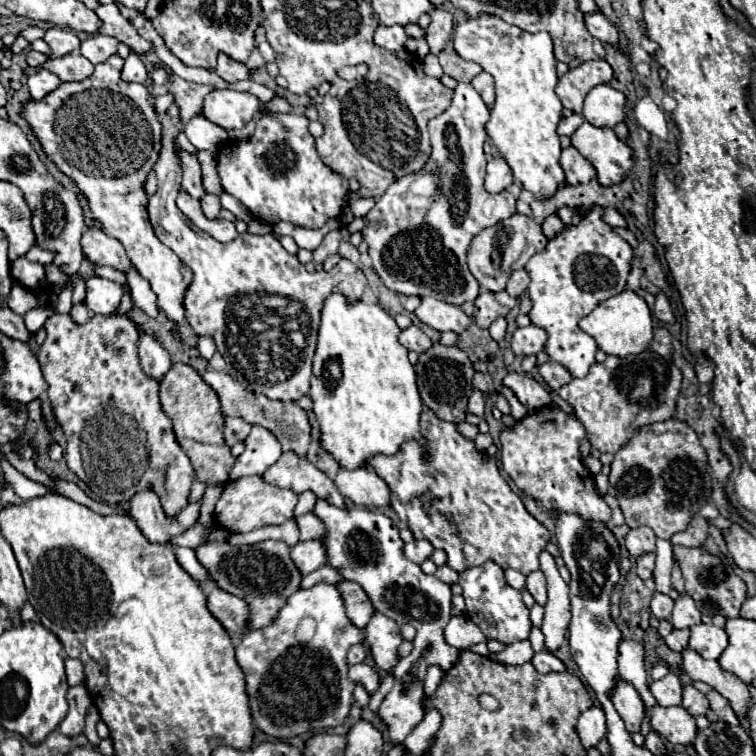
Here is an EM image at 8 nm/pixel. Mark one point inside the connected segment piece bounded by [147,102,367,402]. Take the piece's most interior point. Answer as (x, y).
(269, 350)

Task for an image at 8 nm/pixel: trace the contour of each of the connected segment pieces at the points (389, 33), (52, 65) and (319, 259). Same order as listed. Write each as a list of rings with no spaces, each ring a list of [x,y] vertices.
[[[379,26],[375,30],[375,44],[393,52],[405,50],[405,40],[407,40],[407,34],[403,26]]]
[[[67,54],[67,56],[61,56],[61,58],[51,58],[43,66],[39,66],[39,68],[29,67],[25,71],[29,75],[33,75],[42,68],[51,70],[53,74],[57,74],[61,82],[79,82],[79,80],[85,80],[95,70],[95,66],[87,58],[83,58],[81,54]]]
[[[339,230],[329,232],[329,234],[323,238],[321,246],[319,246],[319,248],[313,252],[313,260],[315,260],[317,264],[323,264],[323,262],[325,262],[329,256],[337,254],[339,244],[341,244],[341,234],[339,234]]]

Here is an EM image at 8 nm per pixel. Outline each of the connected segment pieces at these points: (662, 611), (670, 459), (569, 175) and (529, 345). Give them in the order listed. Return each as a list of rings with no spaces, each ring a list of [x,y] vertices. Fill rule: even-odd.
[[[655,592],[655,596],[653,596],[653,600],[651,600],[651,612],[655,614],[655,618],[659,618],[659,620],[667,620],[669,616],[671,616],[671,610],[673,610],[673,600],[671,600],[671,596],[667,596],[667,594],[661,594],[661,592]]]
[[[669,418],[665,422],[637,428],[635,434],[629,438],[629,442],[615,454],[615,460],[611,462],[611,474],[609,474],[609,494],[619,500],[619,506],[625,516],[625,524],[629,528],[649,526],[657,534],[657,538],[669,540],[675,532],[685,530],[691,516],[697,514],[701,506],[707,504],[705,500],[707,476],[709,476],[707,470],[709,470],[707,452],[697,432],[687,422]]]
[[[573,146],[563,150],[561,154],[561,168],[565,170],[567,184],[587,184],[595,176],[595,168],[591,168],[591,162]]]
[[[531,324],[531,326],[515,330],[511,348],[517,356],[531,356],[531,354],[539,354],[543,350],[545,342],[547,342],[547,332],[543,332],[543,328],[535,328]]]

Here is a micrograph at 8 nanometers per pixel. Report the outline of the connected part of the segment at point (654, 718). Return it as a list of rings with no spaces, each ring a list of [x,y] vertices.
[[[653,706],[649,712],[651,730],[673,744],[691,744],[697,736],[693,716],[681,706]]]

